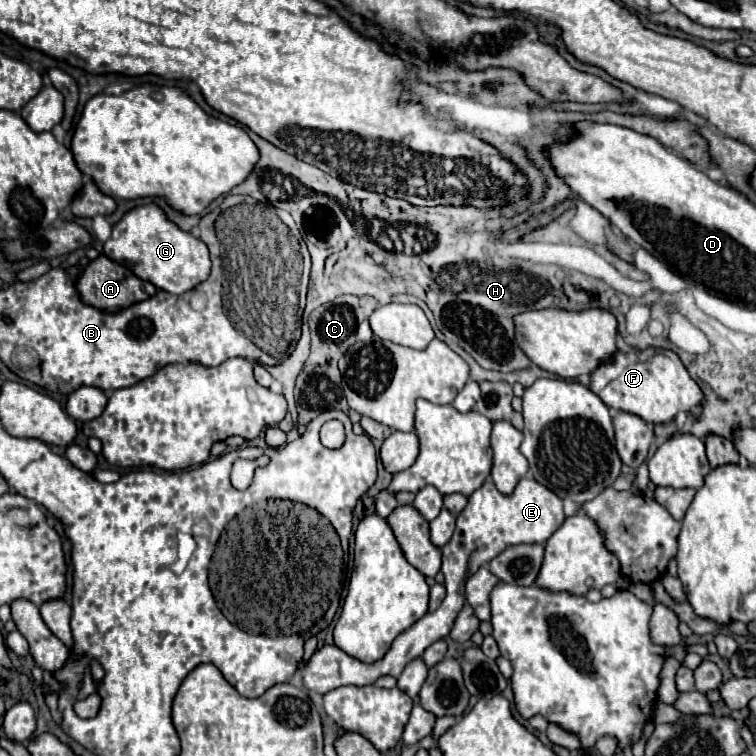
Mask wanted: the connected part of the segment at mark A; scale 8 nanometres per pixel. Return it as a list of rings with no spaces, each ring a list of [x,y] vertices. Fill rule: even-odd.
[[[98,256],[96,260],[92,260],[84,270],[82,274],[78,276],[76,280],[76,288],[78,288],[78,294],[82,298],[84,304],[88,306],[94,306],[98,310],[104,310],[104,312],[118,312],[118,310],[124,310],[136,302],[142,302],[142,300],[148,300],[156,294],[156,286],[152,286],[150,282],[144,282],[140,278],[134,276],[132,270],[128,270],[126,266],[106,258],[106,256]]]

